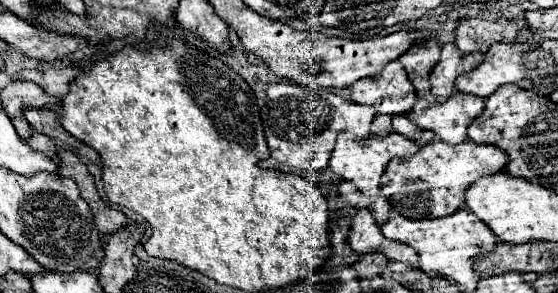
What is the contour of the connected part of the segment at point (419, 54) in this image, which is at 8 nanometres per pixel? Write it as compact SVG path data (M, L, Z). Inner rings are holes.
M427 40L423 44L415 44L399 58L405 72L409 74L409 80L417 90L417 96L425 98L429 104L439 104L439 100L431 94L431 82L429 82L429 74L433 66L439 62L439 52L441 52L439 42Z

